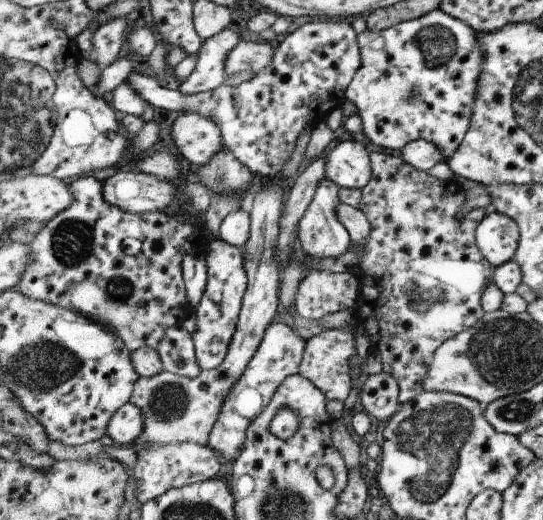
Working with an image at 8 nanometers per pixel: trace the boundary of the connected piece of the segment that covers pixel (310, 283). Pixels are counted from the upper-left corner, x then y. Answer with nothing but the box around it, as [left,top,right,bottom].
[295,270,361,319]

